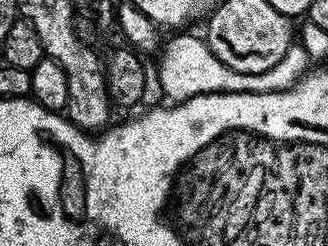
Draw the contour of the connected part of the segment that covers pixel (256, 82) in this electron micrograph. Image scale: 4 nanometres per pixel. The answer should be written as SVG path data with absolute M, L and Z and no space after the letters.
M182 31L179 37L174 37L170 42L163 44L160 49L162 58L158 61L158 85L166 97L171 97L171 102L187 101L196 95L205 93L278 93L282 89L292 89L308 72L308 56L301 44L295 43L272 67L263 73L241 73L232 71L207 47L201 36L193 37L192 34Z

